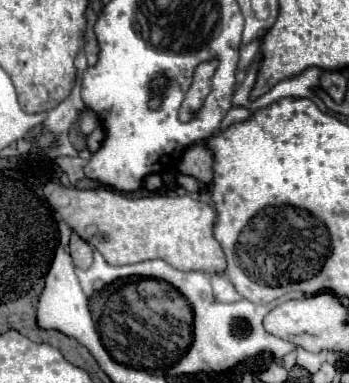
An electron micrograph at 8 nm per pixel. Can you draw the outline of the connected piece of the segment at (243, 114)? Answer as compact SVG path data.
M231 107L229 109L229 113L225 115L225 119L223 119L223 123L221 123L221 129L225 129L225 127L229 127L229 125L233 125L233 123L237 123L237 121L245 121L245 119L249 119L251 117L251 111L247 109L247 107Z

